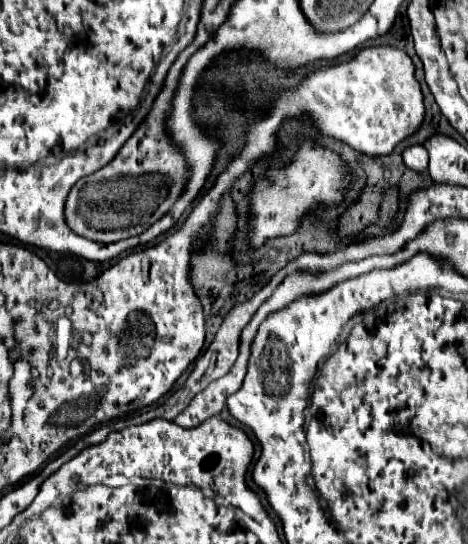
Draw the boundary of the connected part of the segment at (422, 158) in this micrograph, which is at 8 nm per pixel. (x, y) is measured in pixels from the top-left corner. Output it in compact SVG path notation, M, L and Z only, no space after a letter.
M413 144L409 148L405 148L403 152L403 162L405 166L409 166L411 170L427 170L427 150L421 144Z

